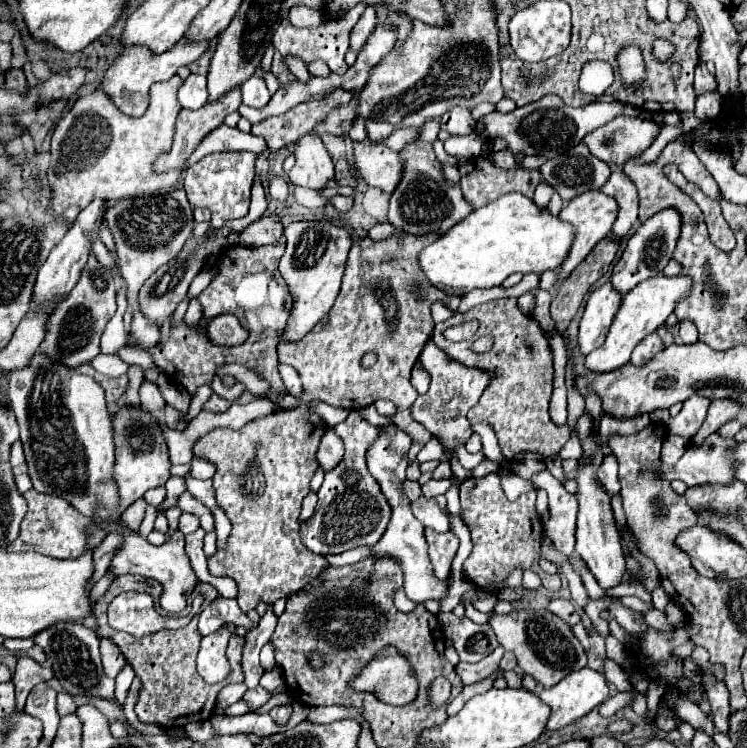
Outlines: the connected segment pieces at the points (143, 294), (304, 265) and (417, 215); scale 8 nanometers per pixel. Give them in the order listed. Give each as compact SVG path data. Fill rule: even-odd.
M256 176L253 181L250 205L251 208L247 216L241 218L241 220L229 220L229 222L225 222L221 228L217 228L217 230L213 230L213 232L205 232L203 238L189 236L187 242L185 242L185 246L183 246L183 250L177 254L177 258L173 258L173 262L169 262L167 266L161 266L161 268L157 270L157 274L153 274L153 278L149 278L149 280L143 284L143 288L141 288L141 292L139 292L139 304L141 304L141 312L143 312L151 322L155 322L157 326L161 326L161 322L163 322L171 312L175 312L177 304L187 296L189 284L191 284L193 278L201 272L205 260L207 260L211 254L219 254L223 248L227 248L227 238L229 238L229 234L233 234L233 232L237 232L237 234L243 232L245 226L249 226L251 222L264 216L267 208L267 200L262 182L258 176Z
M329 220L293 222L285 228L285 236L287 250L279 262L279 272L285 284L289 286L289 292L295 298L295 302L279 344L301 340L331 310L341 288L347 252L351 248L349 232L345 228L335 226Z
M439 120L425 122L419 134L419 140L405 146L405 150L401 152L401 158L405 162L405 172L403 172L401 184L397 186L389 202L389 222L395 228L403 230L405 234L413 234L413 236L423 236L433 232L443 234L445 230L449 230L449 226L457 224L461 218L473 212L473 206L465 202L465 196L461 194L459 184L453 184L453 182L447 184L441 162L435 158L433 142L437 140L439 128L441 128Z

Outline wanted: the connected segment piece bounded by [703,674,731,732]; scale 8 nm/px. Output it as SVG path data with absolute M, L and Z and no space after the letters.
M703 674L705 678L705 690L707 690L707 696L709 696L709 702L711 702L711 710L713 710L713 722L715 722L715 728L719 732L727 732L729 730L729 714L731 714L731 708L729 708L729 690L723 682L717 682L713 678L713 674Z

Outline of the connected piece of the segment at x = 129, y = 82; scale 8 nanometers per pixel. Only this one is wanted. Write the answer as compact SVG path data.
M177 42L177 46L169 48L165 54L159 54L159 56L151 54L145 46L125 48L119 54L119 58L115 58L115 62L107 68L103 80L99 82L97 88L103 90L123 114L127 114L131 118L139 118L141 114L145 114L145 110L149 106L149 88L155 82L163 82L163 80L169 80L171 76L175 76L177 68L199 60L199 56L207 50L207 46L209 46L209 42L193 42L193 44Z

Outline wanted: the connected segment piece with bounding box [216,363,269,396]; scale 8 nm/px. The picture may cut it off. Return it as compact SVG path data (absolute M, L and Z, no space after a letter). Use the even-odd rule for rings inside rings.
M237 363L221 366L216 374L220 377L233 375L237 382L241 382L254 395L265 396L269 392L269 385L264 379Z

